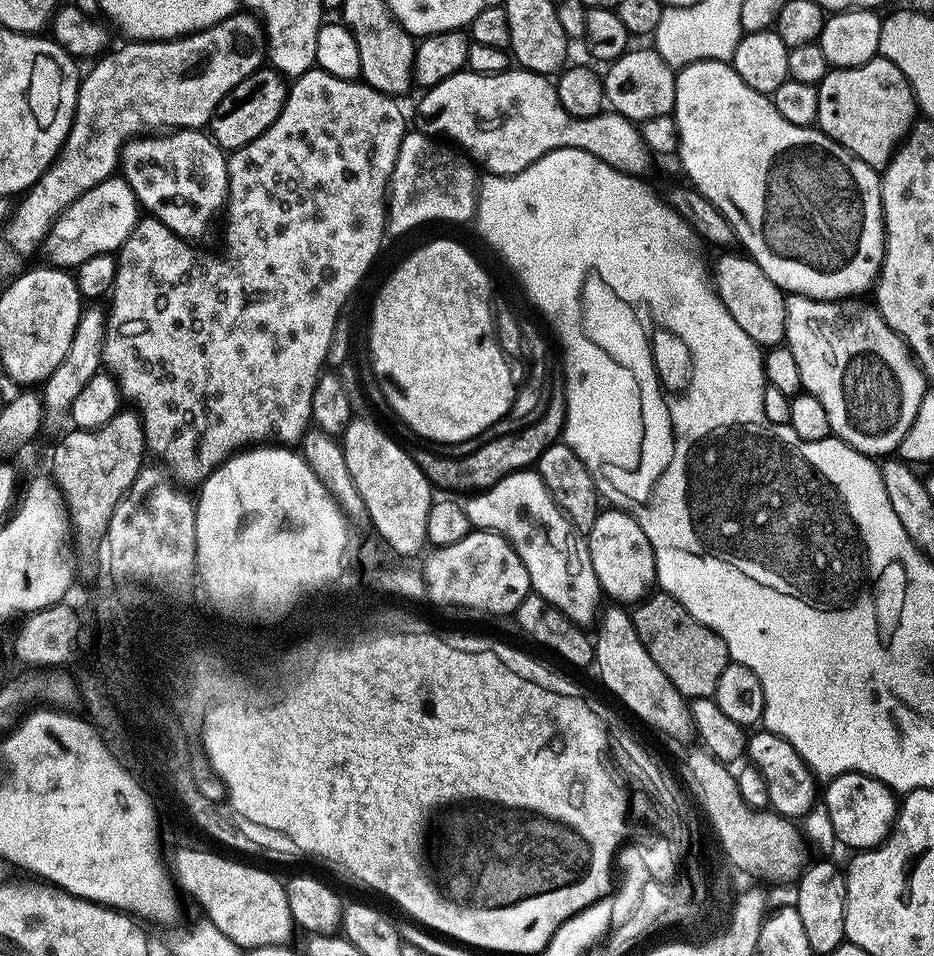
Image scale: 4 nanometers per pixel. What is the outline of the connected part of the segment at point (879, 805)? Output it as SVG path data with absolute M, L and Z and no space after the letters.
M844 772L841 776L833 776L827 781L828 789L823 789L822 804L830 814L830 822L834 826L834 834L841 845L851 850L867 850L875 848L888 839L898 815L898 800L891 788L875 776L868 776L864 772Z

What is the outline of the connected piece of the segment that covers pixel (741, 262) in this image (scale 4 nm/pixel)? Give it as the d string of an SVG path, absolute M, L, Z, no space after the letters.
M724 254L717 264L714 264L714 270L718 272L716 277L717 291L720 293L725 306L730 310L730 314L734 318L734 322L738 322L738 326L742 326L742 330L746 330L746 334L750 334L752 341L761 346L780 346L785 343L784 331L786 330L786 316L788 314L788 302L785 293L780 291L780 287L774 282L770 282L770 278L766 278L766 274L761 270L755 262L747 255L728 256L732 254Z

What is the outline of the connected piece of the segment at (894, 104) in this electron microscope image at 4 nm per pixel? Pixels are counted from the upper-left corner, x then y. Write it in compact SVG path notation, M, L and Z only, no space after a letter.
M877 58L853 68L832 68L820 79L816 124L866 166L883 170L914 127L918 105L908 80L894 62Z

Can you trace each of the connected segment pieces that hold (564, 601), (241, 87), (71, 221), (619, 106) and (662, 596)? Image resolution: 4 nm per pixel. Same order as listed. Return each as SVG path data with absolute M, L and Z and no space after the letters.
M525 470L510 474L485 492L469 495L463 506L477 529L497 532L508 539L530 574L535 595L546 598L546 602L566 614L566 618L576 625L597 623L602 593L598 574L594 574L594 562L590 562L588 541L565 518L564 512L546 490L539 472Z
M262 66L254 74L242 78L242 82L238 82L238 86L234 86L234 90L230 90L222 102L218 102L212 114L212 139L224 150L235 150L254 142L254 138L261 136L275 122L278 114L282 114L289 91L289 81L272 66Z
M109 178L82 194L60 213L44 233L44 256L53 268L76 270L95 256L115 253L138 219L138 205L132 187L123 178Z
M655 47L635 48L611 61L607 65L608 72L603 73L607 107L633 122L672 116L676 107L676 72L657 54Z
M656 590L639 601L630 615L646 654L654 658L654 666L670 678L670 682L689 701L707 700L715 697L718 678L730 663L726 642L714 630L710 630L686 606L663 590Z

